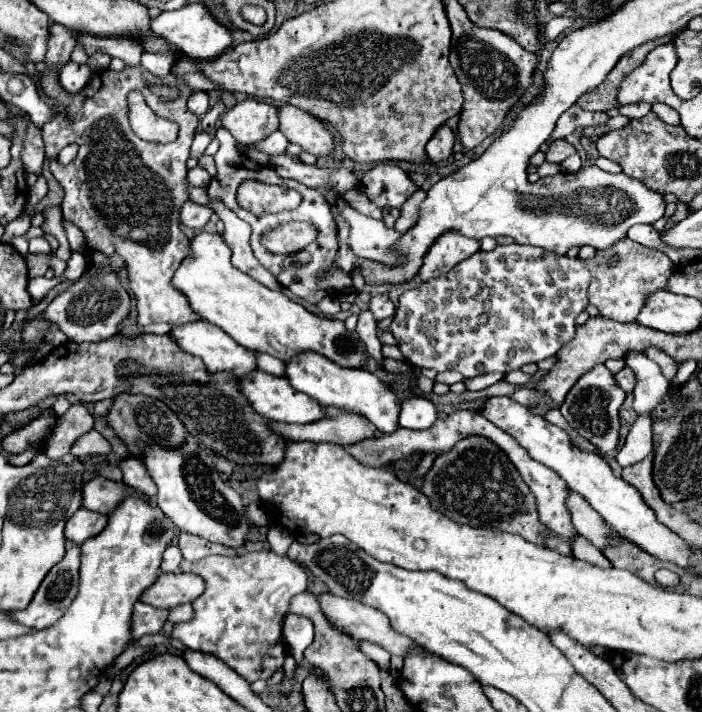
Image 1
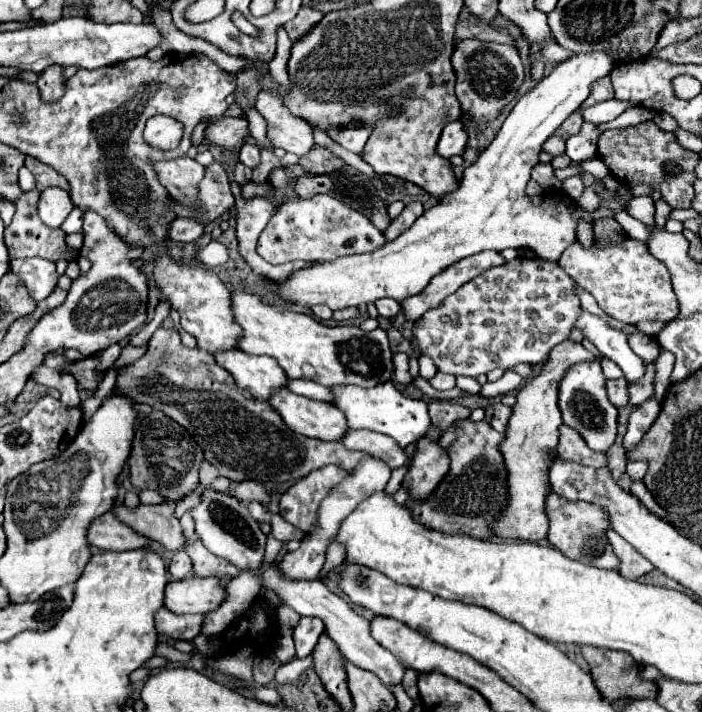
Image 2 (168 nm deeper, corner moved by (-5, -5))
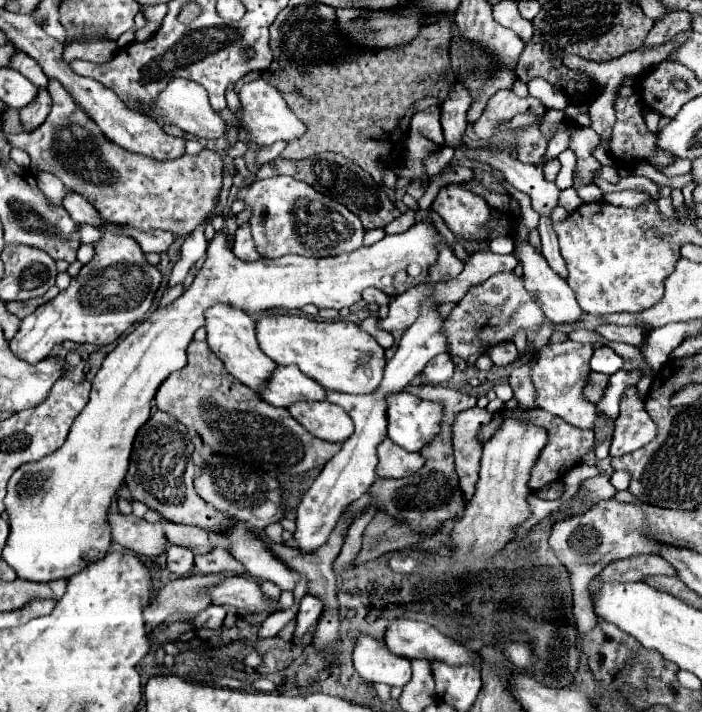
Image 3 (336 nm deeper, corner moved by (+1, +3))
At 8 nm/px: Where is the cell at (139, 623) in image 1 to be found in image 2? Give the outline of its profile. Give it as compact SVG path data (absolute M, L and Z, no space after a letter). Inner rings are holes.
M160 608L156 614L156 630L158 634L166 634L174 640L188 640L192 642L204 624L202 614L184 614L178 616L166 608Z

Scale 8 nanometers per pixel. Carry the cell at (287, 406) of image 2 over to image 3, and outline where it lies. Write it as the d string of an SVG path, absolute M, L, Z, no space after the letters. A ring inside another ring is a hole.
M296 402L290 408L290 414L300 422L310 434L330 442L344 442L352 434L350 416L332 402Z

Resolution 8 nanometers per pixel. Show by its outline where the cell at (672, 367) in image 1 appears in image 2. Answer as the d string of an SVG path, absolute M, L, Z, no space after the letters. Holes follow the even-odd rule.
M634 332L628 336L628 342L630 342L630 348L642 358L642 360L654 360L658 358L660 354L660 346L656 342L654 336L646 336L646 334L640 334L640 332Z

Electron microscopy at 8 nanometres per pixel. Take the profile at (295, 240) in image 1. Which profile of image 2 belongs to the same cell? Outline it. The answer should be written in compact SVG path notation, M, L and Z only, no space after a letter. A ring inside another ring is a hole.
M316 194L312 198L296 198L288 196L278 204L276 214L270 218L268 226L260 234L258 254L272 264L304 260L304 262L326 262L336 260L340 256L374 252L384 246L386 238L374 224L352 210L350 206L330 198L326 194Z

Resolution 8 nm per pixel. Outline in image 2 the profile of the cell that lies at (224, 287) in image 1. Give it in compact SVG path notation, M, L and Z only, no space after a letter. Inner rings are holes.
M240 290L232 294L232 310L244 330L240 348L246 354L274 358L286 370L288 378L308 378L328 388L346 384L370 388L388 382L392 376L392 352L382 328L366 332L356 324L324 326L312 316L290 312L284 306L264 304L258 296ZM304 364L314 368L314 376L304 374Z

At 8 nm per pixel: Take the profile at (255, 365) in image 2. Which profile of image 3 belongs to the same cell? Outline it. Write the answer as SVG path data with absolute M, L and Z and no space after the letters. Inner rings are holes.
M276 366L268 382L260 388L260 396L272 406L288 408L298 400L324 400L324 388L296 366Z

